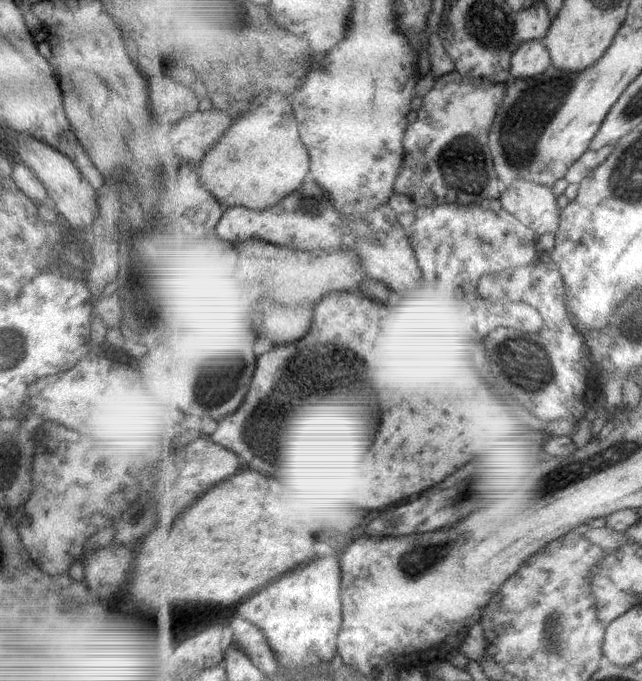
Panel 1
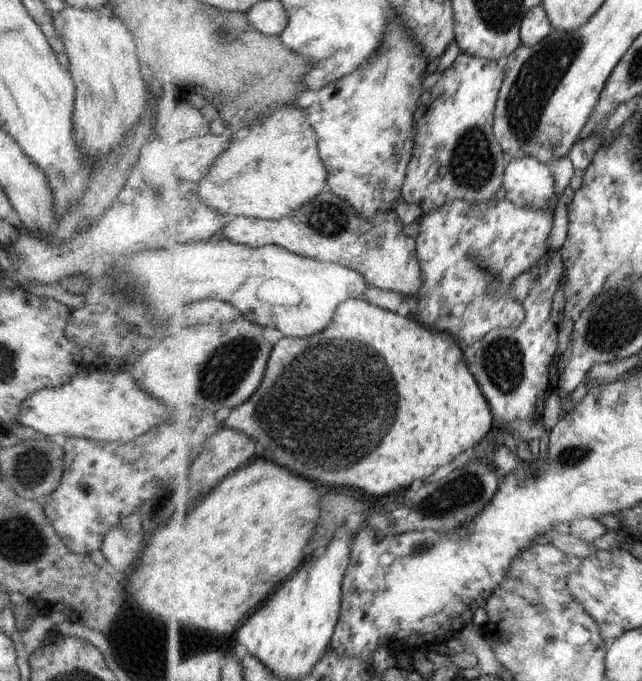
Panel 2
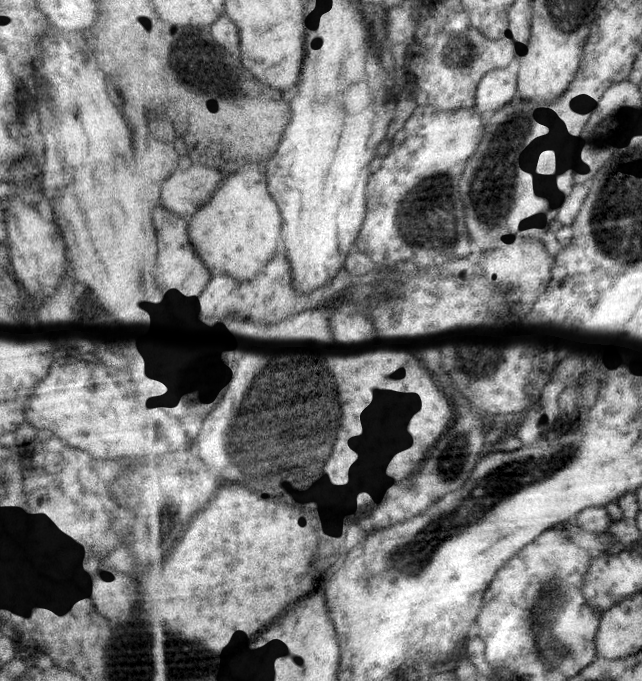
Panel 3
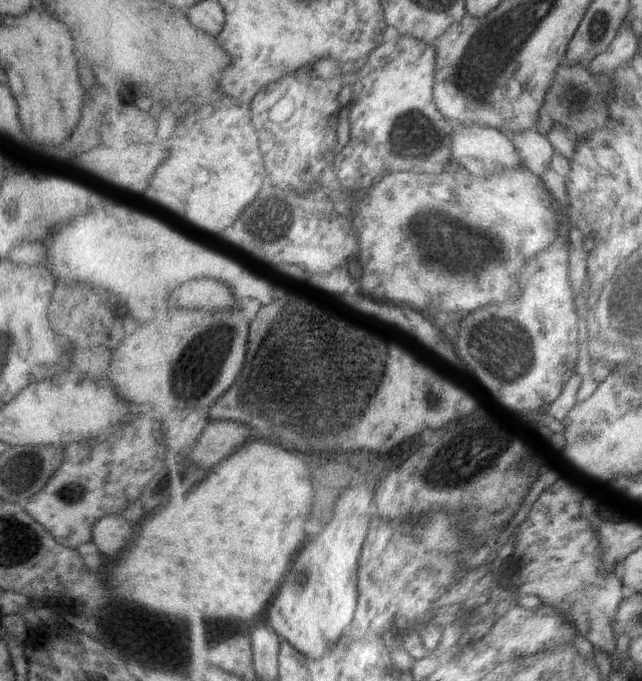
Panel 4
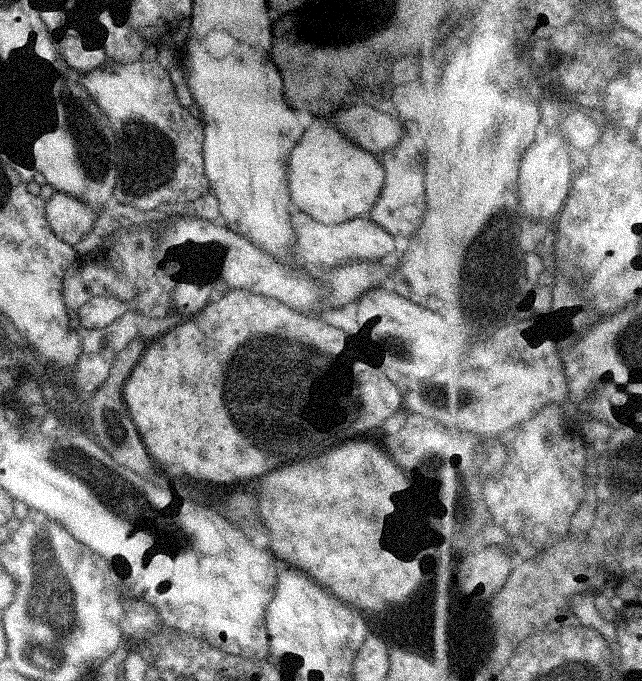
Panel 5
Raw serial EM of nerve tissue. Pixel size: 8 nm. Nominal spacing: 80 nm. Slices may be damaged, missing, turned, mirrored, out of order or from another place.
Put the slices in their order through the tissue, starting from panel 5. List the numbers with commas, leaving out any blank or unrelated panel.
5, 3, 1, 2, 4

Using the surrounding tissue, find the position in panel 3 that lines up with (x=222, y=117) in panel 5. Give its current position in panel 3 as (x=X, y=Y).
(x=346, y=174)

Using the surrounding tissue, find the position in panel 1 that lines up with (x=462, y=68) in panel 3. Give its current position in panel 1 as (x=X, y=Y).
(x=493, y=40)

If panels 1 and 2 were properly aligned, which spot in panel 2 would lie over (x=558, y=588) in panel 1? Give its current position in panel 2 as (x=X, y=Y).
(x=560, y=599)

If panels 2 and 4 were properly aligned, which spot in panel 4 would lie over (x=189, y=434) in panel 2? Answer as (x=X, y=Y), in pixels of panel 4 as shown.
(x=175, y=431)

